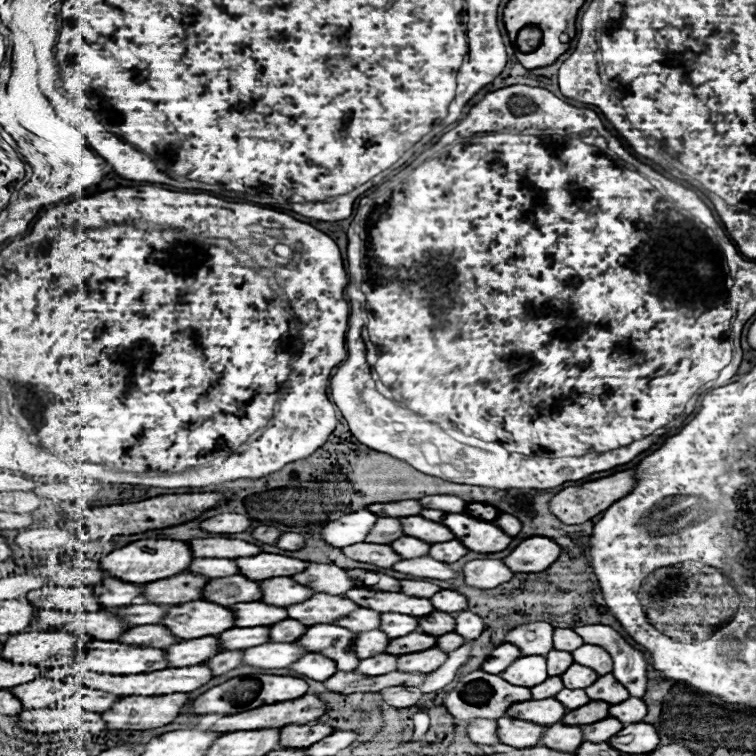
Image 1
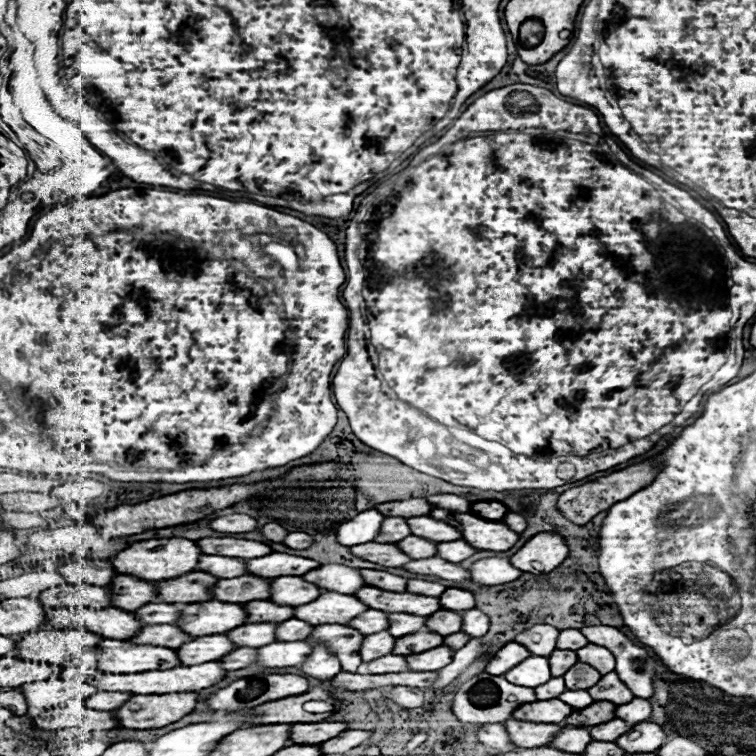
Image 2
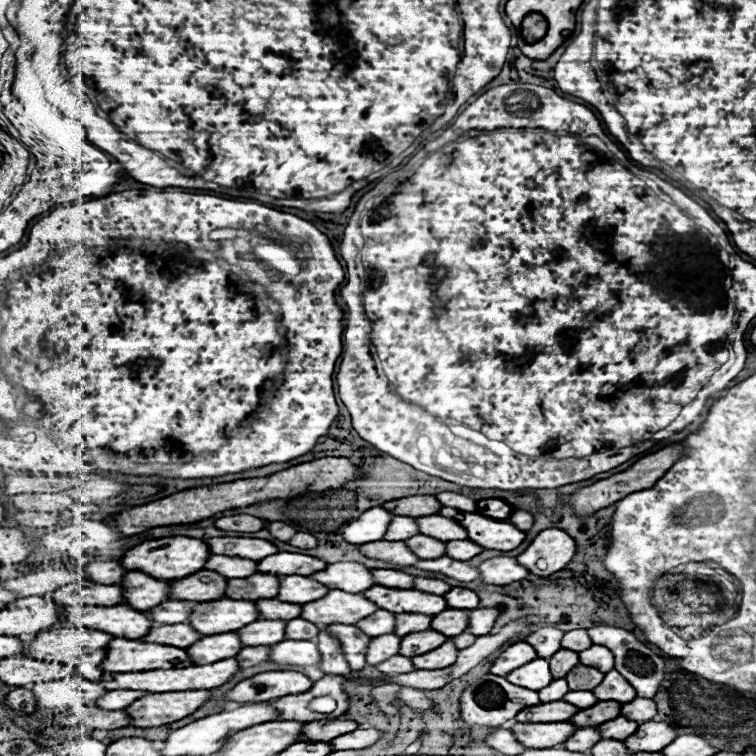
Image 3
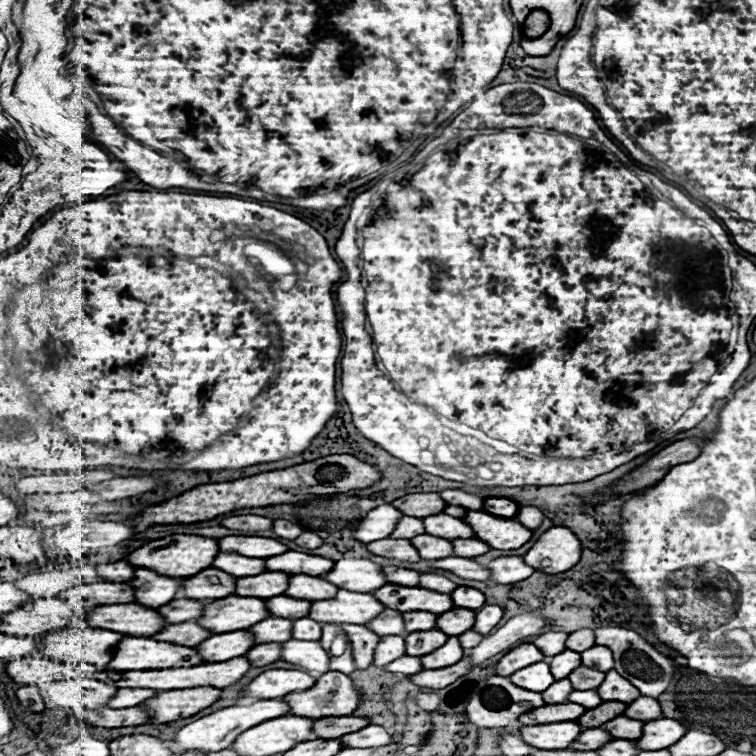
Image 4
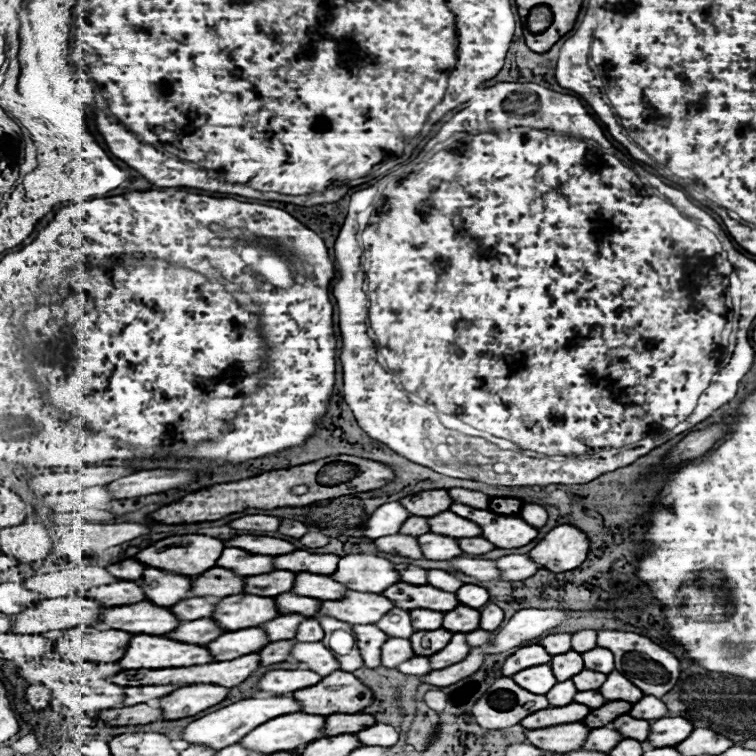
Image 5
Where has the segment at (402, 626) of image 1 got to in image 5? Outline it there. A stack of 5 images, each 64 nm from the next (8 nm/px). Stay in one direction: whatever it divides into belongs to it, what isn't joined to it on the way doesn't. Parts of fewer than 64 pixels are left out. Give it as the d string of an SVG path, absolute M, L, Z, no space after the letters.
M418 608L418 610L412 610L410 612L410 618L412 618L412 626L416 630L438 630L438 628L442 628L444 612Z

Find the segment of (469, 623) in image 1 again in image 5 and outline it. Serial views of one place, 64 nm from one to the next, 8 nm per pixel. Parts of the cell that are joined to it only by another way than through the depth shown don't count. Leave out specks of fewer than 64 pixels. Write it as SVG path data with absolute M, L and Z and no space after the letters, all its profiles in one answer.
M486 604L482 608L482 622L480 622L480 628L482 630L488 630L488 632L494 632L504 620L504 612L496 606L496 604Z

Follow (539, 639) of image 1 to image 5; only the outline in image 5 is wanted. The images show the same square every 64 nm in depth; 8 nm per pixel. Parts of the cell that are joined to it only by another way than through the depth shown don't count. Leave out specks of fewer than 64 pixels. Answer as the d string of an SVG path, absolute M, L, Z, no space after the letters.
M550 634L546 638L542 638L540 642L552 656L560 654L560 652L568 652L572 650L572 636L570 634Z

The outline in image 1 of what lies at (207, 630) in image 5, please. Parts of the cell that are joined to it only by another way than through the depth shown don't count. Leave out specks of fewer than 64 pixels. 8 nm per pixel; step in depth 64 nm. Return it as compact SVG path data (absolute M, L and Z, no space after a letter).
M146 624L140 628L130 628L118 640L128 645L160 649L170 648L172 644L180 642L180 638L172 636L172 632L168 632L168 628L160 624Z

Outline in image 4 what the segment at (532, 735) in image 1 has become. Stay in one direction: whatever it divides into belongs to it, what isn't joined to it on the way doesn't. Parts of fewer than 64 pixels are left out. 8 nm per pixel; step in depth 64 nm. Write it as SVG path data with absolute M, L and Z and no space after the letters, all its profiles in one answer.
M556 722L540 726L522 726L522 740L540 750L566 750L576 742L582 728L576 722Z

